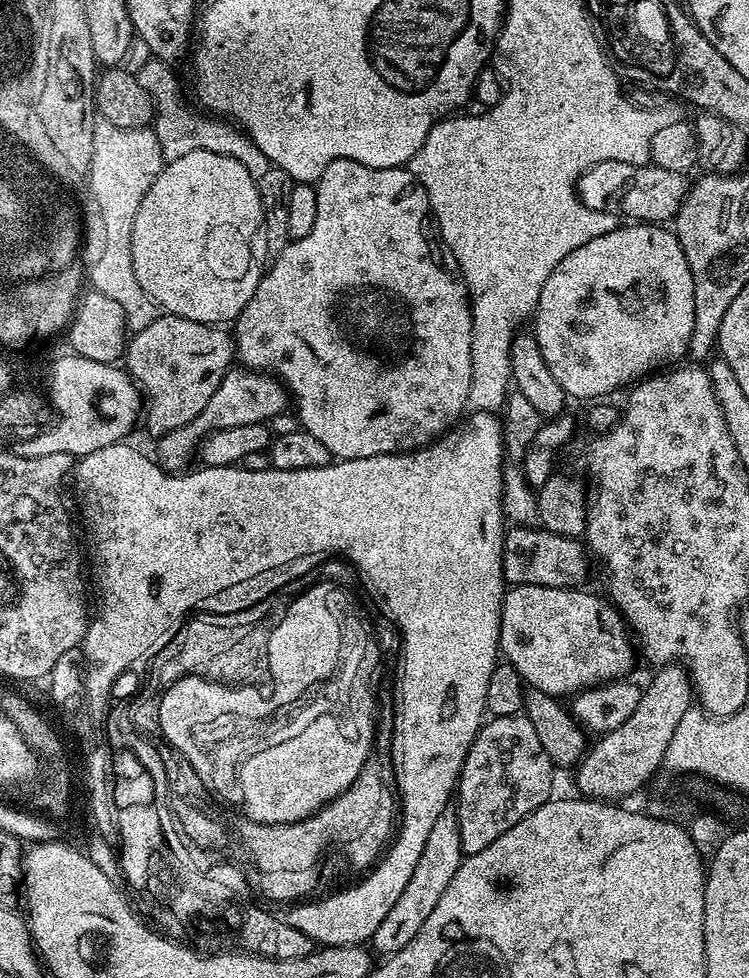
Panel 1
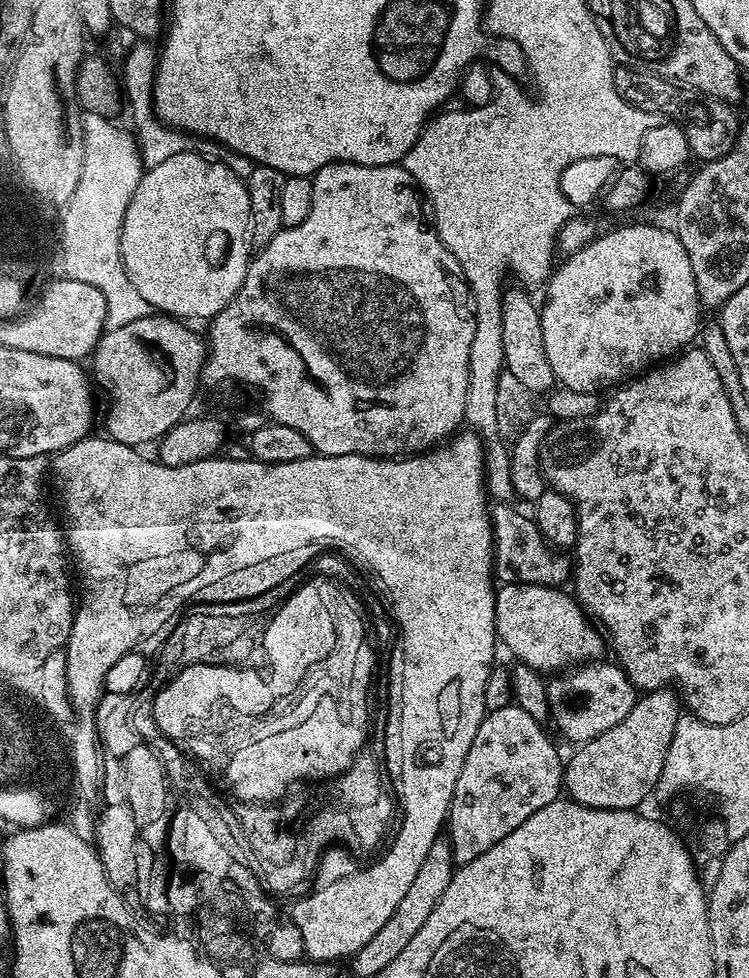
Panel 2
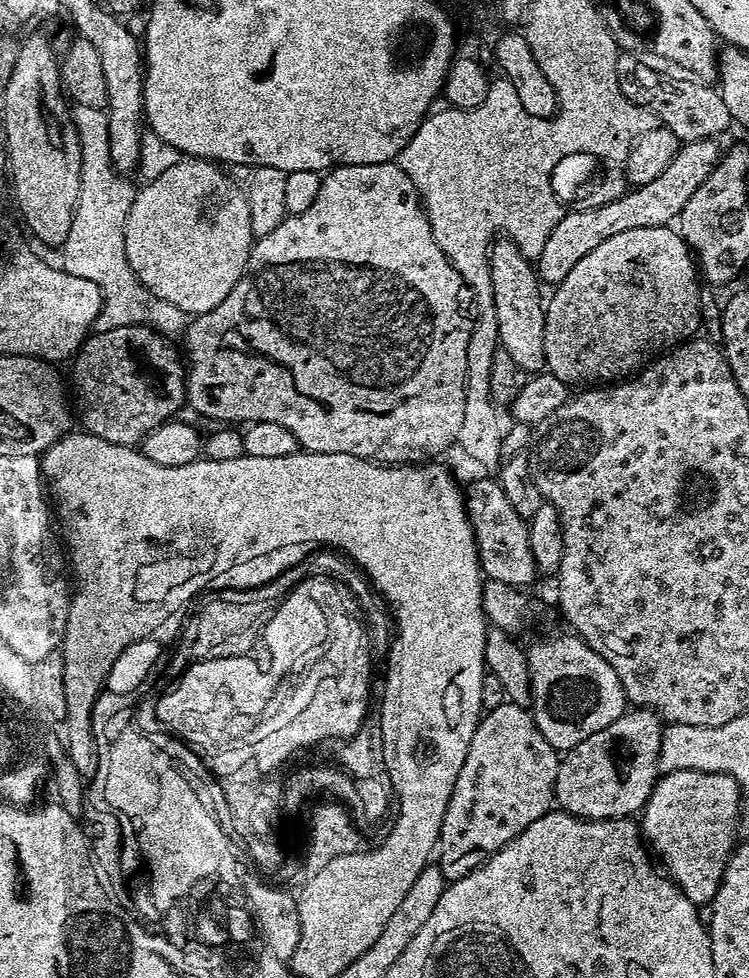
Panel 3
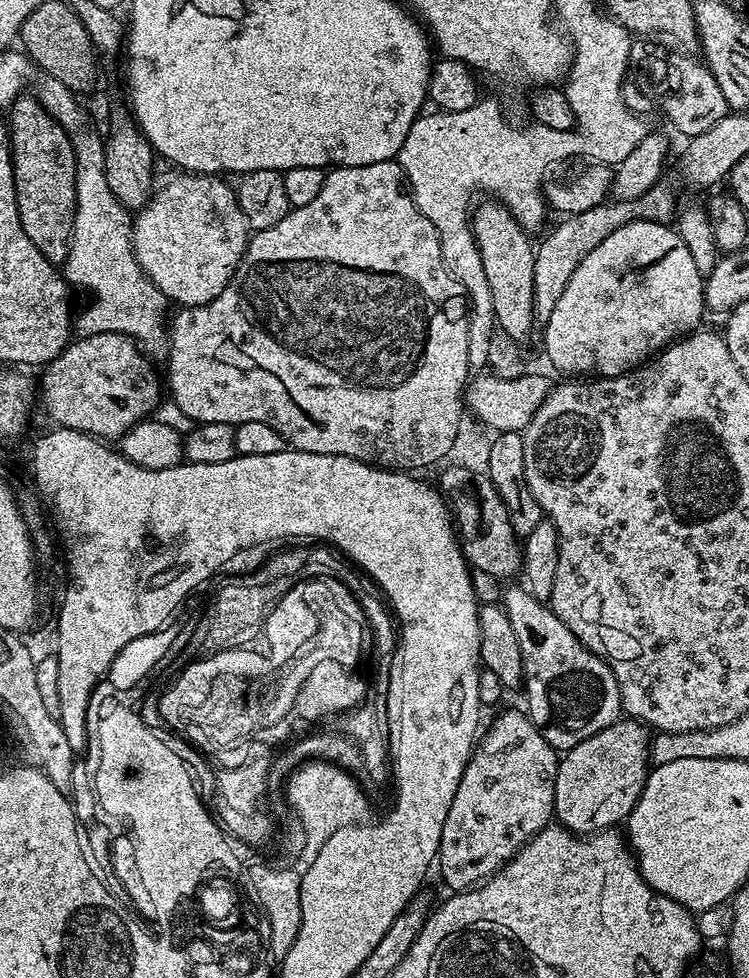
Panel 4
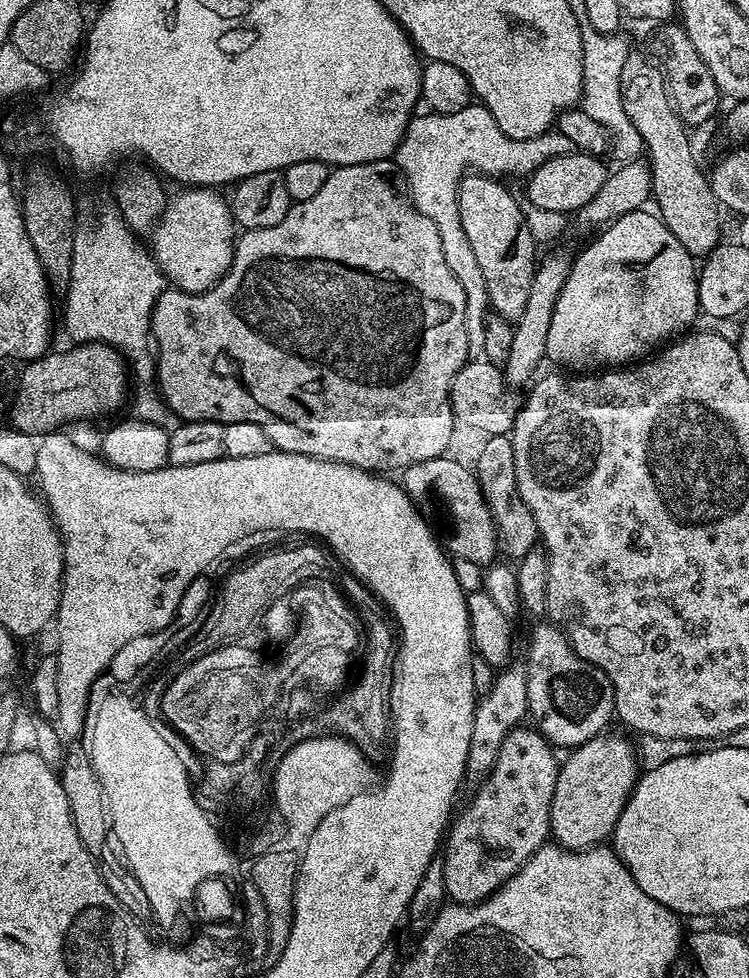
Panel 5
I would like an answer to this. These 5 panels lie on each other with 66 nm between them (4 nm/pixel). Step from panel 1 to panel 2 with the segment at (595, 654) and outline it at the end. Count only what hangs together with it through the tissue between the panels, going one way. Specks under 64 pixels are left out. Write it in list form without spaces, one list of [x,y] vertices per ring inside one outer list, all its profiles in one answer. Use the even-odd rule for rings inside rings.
[[[508,583],[500,584],[496,588],[495,596],[495,628],[497,639],[499,643],[504,647],[508,648],[509,652],[514,656],[512,657],[517,663],[522,663],[528,665],[530,669],[534,669],[538,674],[554,674],[563,671],[566,667],[577,665],[579,662],[594,662],[601,659],[604,648],[606,650],[606,642],[601,634],[601,631],[593,624],[593,621],[589,618],[588,614],[580,607],[577,603],[575,597],[571,593],[564,593],[563,589],[560,588],[550,588],[544,586],[538,586],[537,584],[518,584],[518,583]]]

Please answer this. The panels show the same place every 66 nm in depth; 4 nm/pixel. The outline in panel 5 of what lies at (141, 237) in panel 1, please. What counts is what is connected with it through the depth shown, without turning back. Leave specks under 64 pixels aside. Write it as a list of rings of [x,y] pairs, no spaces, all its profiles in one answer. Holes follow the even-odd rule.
[[[191,186],[180,190],[167,201],[164,212],[156,221],[150,232],[150,255],[156,265],[163,270],[165,277],[181,292],[205,292],[214,287],[228,273],[232,265],[232,255],[238,239],[238,225],[233,219],[232,210],[227,199],[219,196],[219,191],[210,188],[194,188]]]

